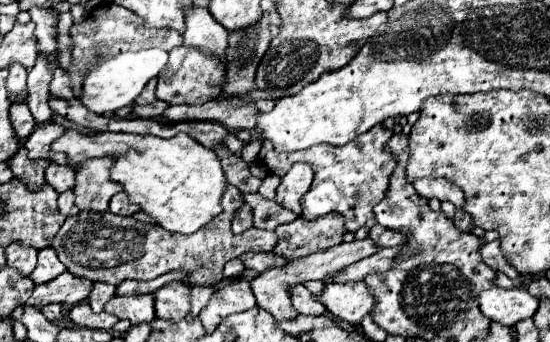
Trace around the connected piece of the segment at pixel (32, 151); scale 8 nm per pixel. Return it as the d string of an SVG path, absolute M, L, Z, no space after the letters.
M54 121L52 123L46 123L46 125L38 125L32 135L24 141L24 149L28 151L28 157L30 159L48 159L52 163L60 163L60 165L66 165L66 155L64 153L54 153L50 149L52 141L56 137L62 135L62 127L56 125Z

